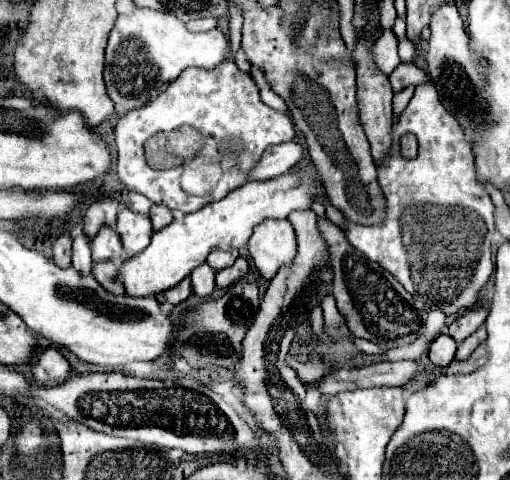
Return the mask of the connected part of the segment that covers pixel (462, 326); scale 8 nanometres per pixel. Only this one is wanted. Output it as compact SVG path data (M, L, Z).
M473 309L467 311L465 315L457 317L451 325L449 325L449 337L455 339L455 343L465 341L469 335L473 335L477 331L477 327L481 327L485 323L487 311L485 309Z

